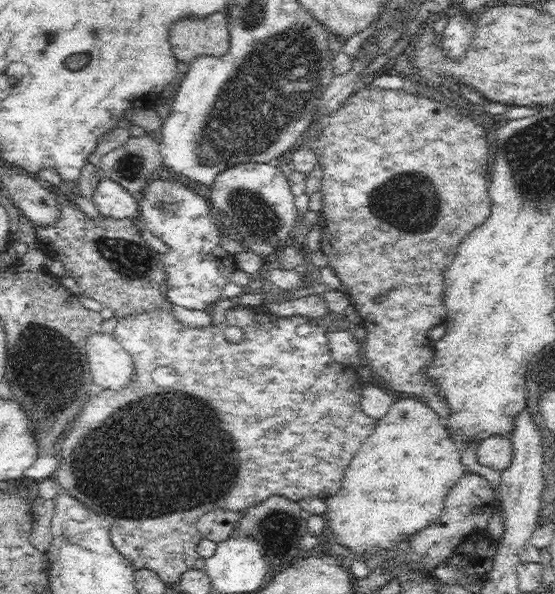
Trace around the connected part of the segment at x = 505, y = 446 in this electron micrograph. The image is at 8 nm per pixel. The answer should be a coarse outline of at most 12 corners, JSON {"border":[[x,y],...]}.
{"border":[[509,436],[478,442],[480,465],[499,472],[513,459]]}

